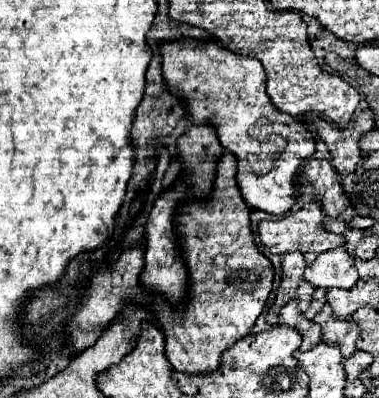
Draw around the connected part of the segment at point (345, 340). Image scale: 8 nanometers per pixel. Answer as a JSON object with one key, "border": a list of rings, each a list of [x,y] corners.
{"border":[[[332,311],[318,323],[322,327],[322,341],[336,341],[342,347],[344,357],[356,353],[356,341],[360,337],[360,327],[350,319],[338,319]]]}

